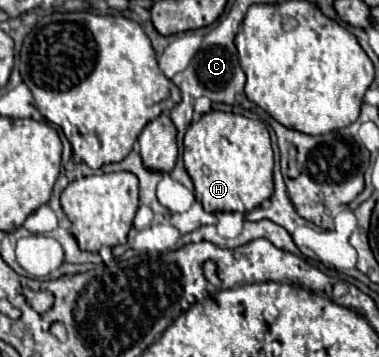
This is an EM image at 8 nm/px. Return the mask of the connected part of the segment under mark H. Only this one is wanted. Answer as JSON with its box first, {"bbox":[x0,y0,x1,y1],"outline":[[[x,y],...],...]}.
{"bbox":[183,110,273,214],"outline":[[[212,110],[189,126],[183,146],[185,170],[195,184],[197,200],[207,212],[245,214],[273,194],[273,150],[269,130],[261,120]]]}

